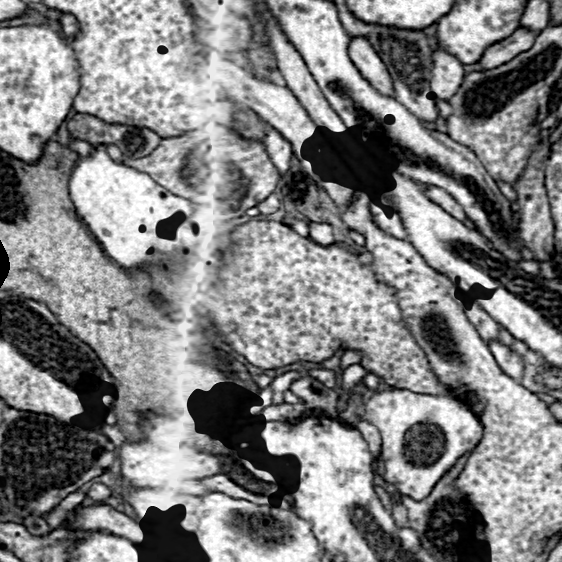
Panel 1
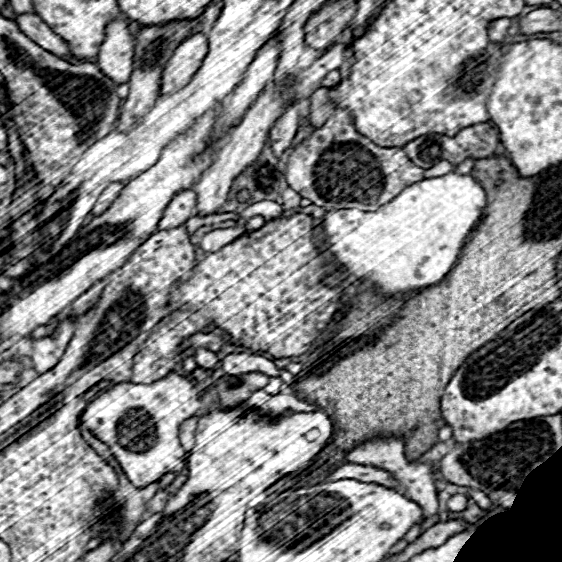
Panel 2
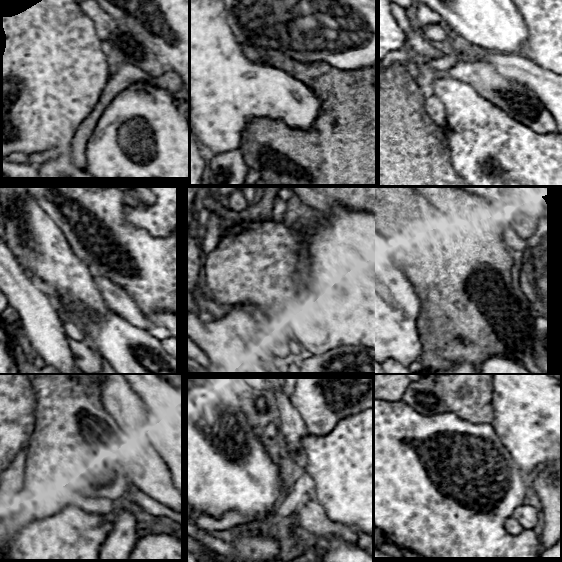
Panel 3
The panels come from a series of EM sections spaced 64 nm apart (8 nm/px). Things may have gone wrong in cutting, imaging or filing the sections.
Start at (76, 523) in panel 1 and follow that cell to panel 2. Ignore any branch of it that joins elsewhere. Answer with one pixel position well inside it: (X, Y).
(435, 537)

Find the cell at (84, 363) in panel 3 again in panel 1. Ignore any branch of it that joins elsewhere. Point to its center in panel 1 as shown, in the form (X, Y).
(439, 197)

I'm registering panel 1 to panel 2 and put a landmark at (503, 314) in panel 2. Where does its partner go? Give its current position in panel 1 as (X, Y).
(58, 304)

